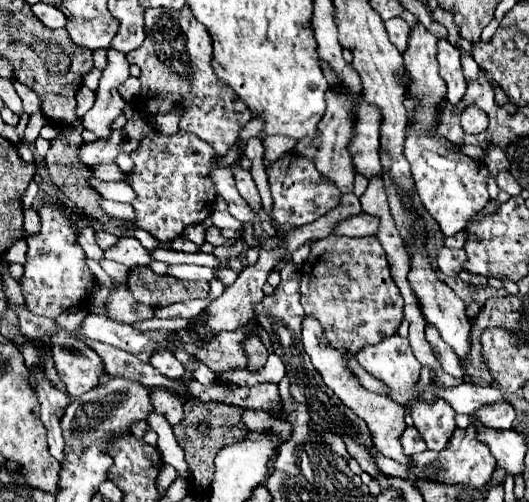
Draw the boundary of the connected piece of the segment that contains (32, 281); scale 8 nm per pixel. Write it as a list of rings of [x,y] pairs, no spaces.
[[[46,198],[46,204],[40,208],[42,230],[34,236],[28,236],[28,252],[24,262],[22,276],[22,294],[30,312],[58,318],[70,306],[78,306],[88,300],[94,290],[94,274],[86,266],[86,256],[76,244],[76,230],[68,218],[64,218],[60,206]]]

